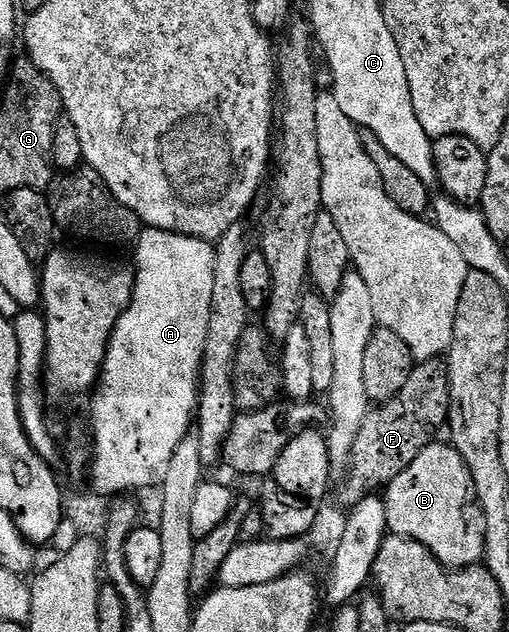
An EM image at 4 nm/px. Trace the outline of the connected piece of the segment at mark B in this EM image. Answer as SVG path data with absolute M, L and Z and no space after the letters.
M432 443L427 445L397 475L385 489L385 515L387 528L396 537L405 537L416 541L427 548L432 555L448 570L464 569L467 565L478 565L482 562L485 551L485 523L483 509L473 487L473 475L469 475L469 467L465 467L465 459L457 455L457 451L449 443Z

